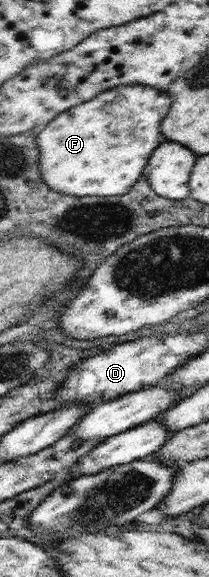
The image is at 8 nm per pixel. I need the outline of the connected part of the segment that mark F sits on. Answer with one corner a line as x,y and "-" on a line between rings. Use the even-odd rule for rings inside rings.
121,86
99,94
86,104
70,107
37,130
40,176
50,190
72,196
120,196
138,182
152,150
160,144
160,122
168,114
171,102
166,94
160,94
153,86

